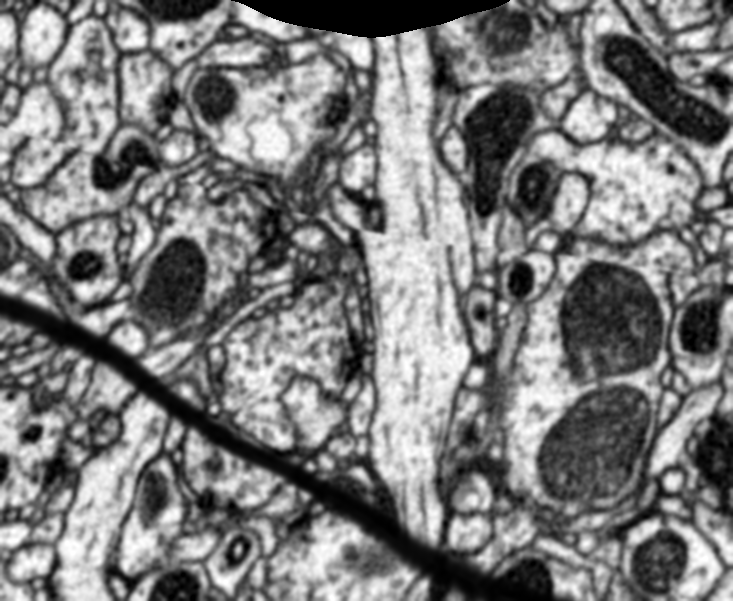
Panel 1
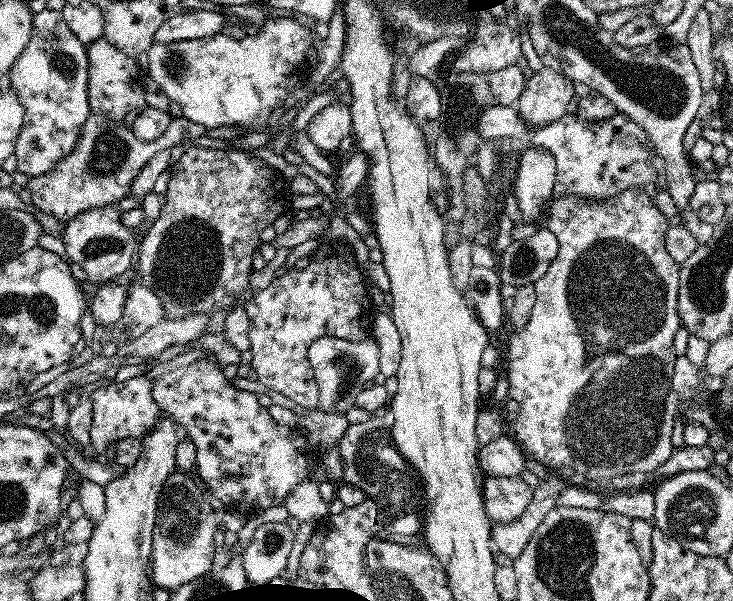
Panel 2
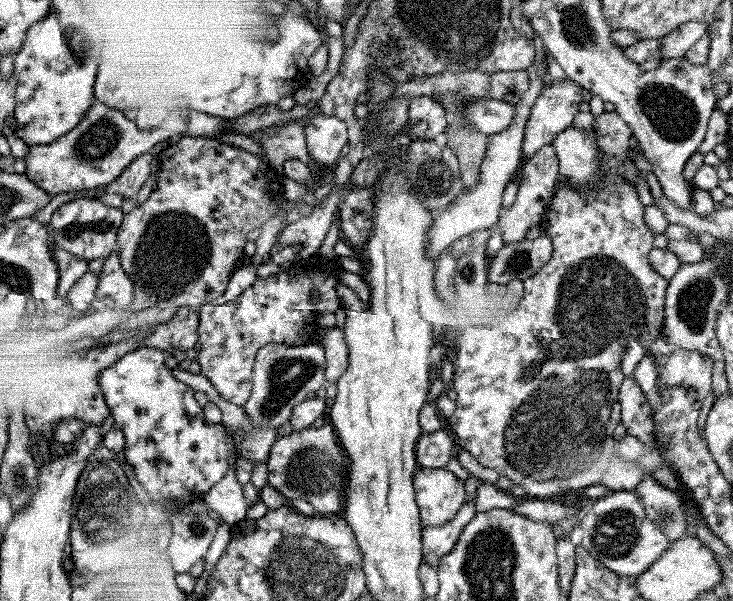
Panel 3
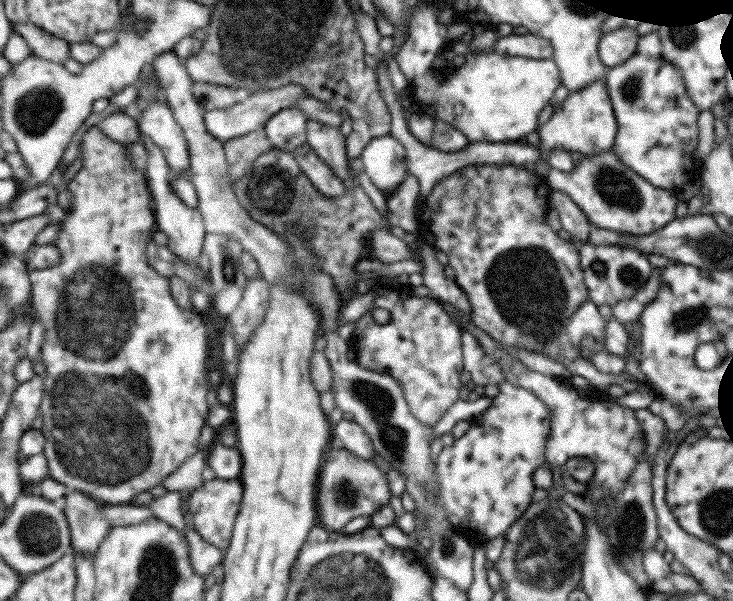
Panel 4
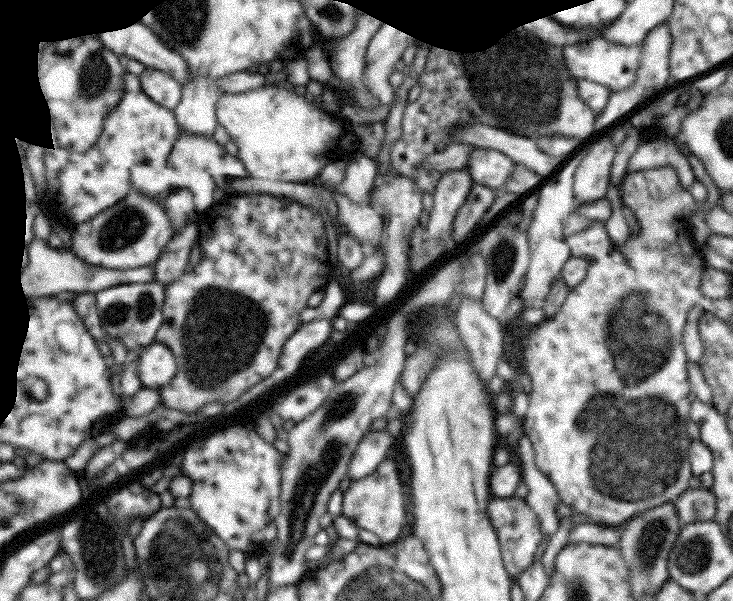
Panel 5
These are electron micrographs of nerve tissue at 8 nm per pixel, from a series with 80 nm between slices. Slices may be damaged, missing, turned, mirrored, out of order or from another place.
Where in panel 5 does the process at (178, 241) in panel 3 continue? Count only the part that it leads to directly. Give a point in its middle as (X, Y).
(224, 325)

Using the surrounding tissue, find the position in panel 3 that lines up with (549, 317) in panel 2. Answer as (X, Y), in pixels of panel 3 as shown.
(533, 319)

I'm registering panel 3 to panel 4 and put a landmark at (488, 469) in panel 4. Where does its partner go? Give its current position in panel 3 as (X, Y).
(168, 438)

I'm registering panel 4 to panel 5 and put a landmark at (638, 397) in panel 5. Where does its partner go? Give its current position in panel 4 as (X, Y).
(97, 378)

